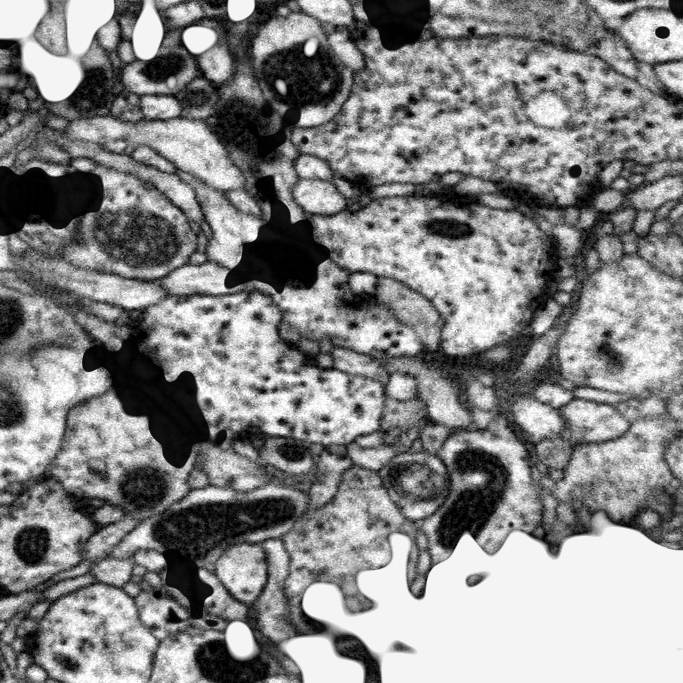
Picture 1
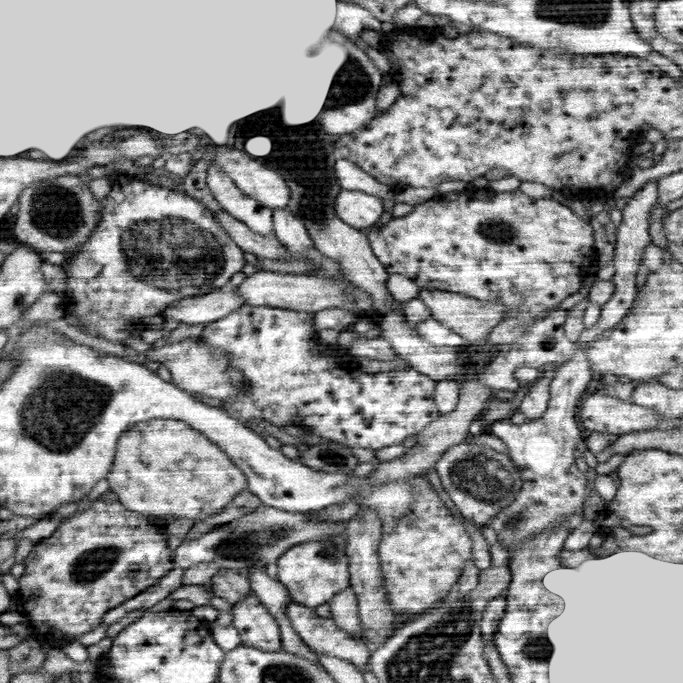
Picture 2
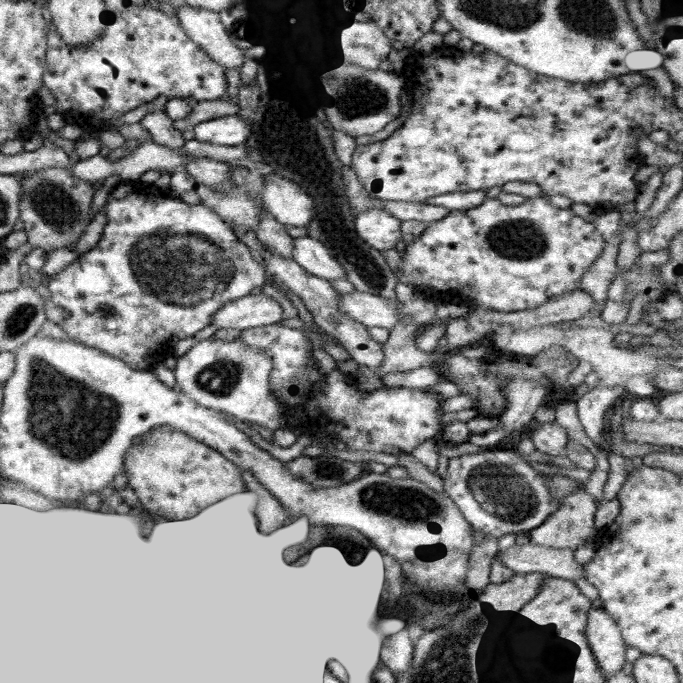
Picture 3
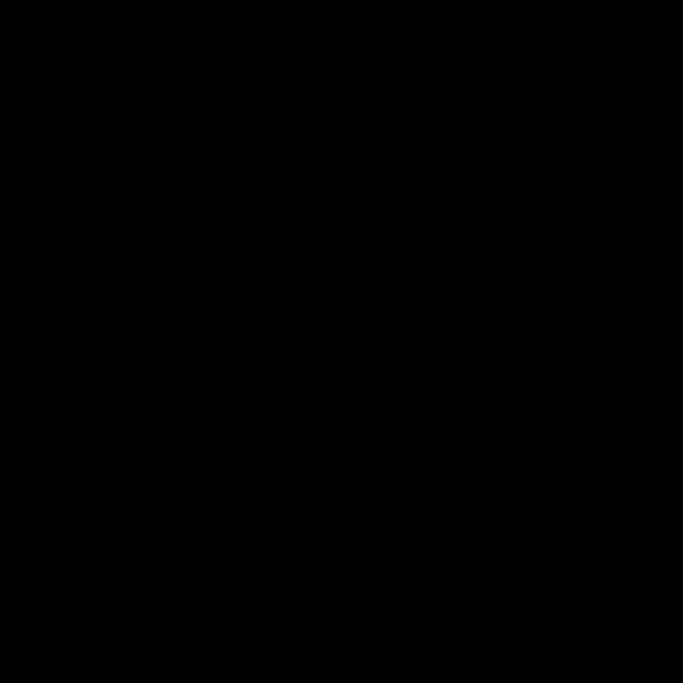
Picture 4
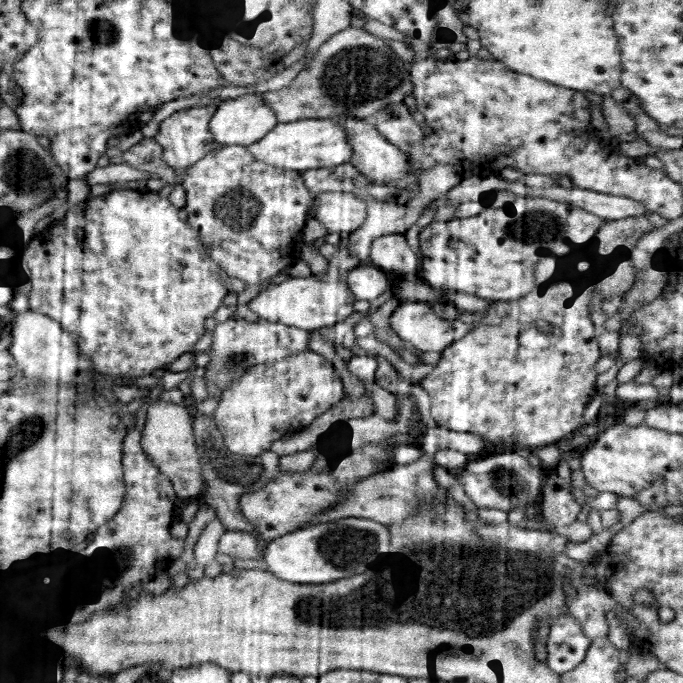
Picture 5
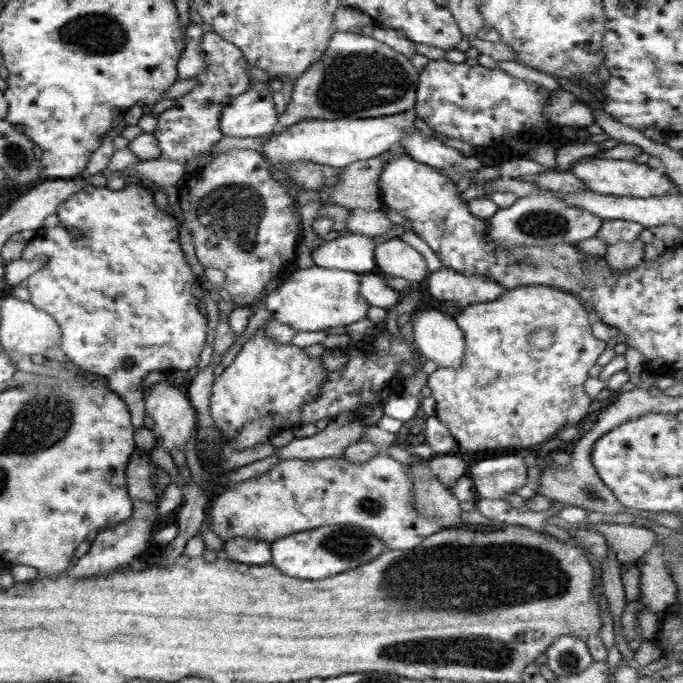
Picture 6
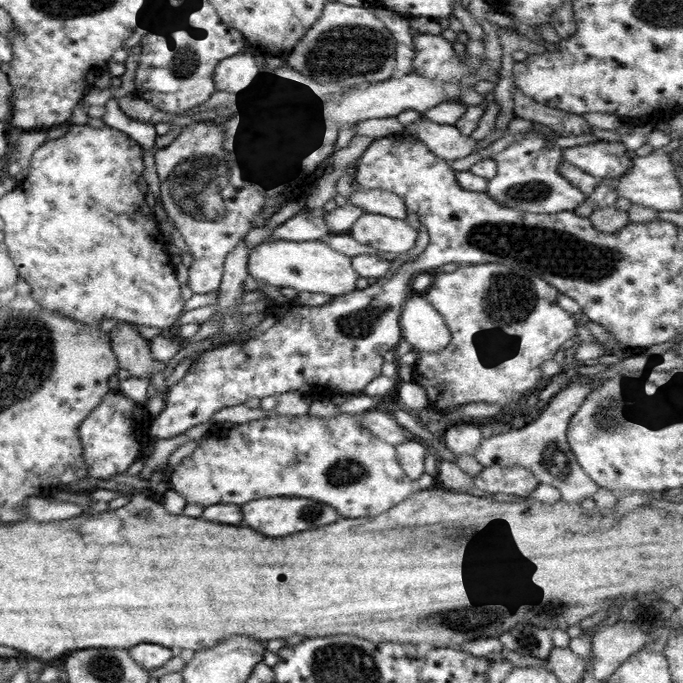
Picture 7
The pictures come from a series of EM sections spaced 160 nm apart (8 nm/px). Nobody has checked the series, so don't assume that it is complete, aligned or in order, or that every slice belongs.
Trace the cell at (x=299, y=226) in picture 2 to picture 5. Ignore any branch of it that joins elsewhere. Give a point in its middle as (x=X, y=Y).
(x=366, y=283)

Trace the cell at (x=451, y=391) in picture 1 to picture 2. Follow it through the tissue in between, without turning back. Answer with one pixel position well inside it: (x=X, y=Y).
(x=275, y=128)

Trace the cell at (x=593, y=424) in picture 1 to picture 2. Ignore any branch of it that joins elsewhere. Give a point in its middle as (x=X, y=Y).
(x=671, y=405)

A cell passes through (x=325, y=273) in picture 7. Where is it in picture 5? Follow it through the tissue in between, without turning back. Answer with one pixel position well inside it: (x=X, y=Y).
(x=304, y=304)

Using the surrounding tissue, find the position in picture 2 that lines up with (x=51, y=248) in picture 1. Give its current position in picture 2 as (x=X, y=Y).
(x=89, y=272)

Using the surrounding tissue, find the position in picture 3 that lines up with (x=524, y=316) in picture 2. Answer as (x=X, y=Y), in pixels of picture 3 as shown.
(x=535, y=330)

